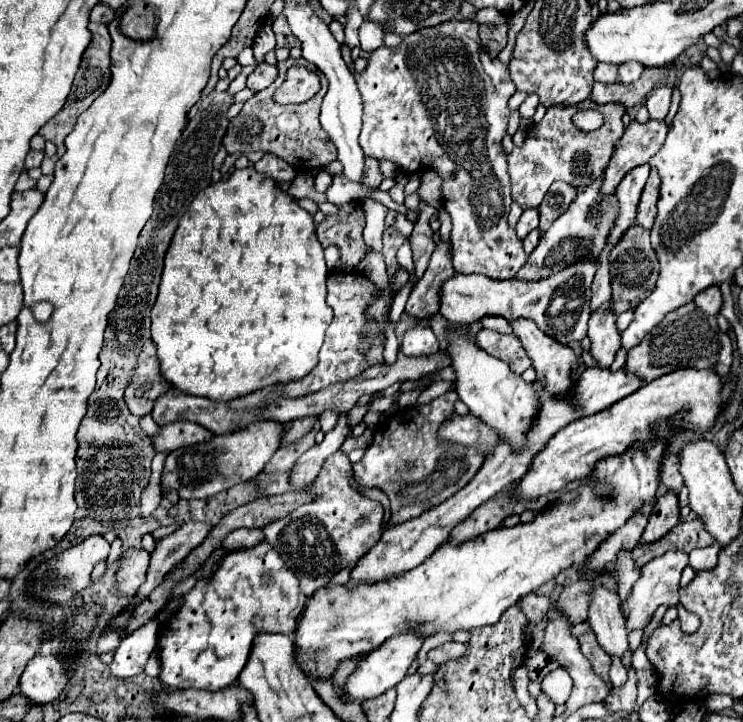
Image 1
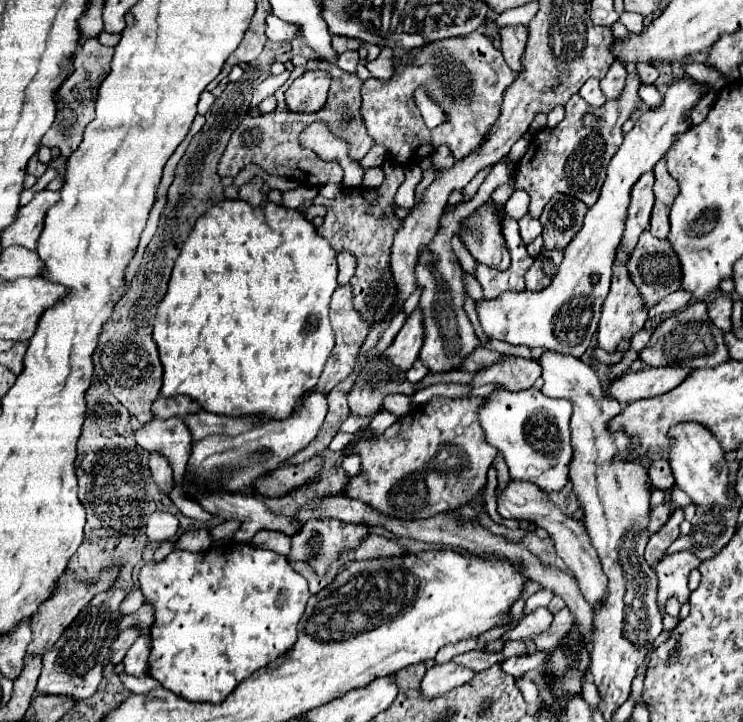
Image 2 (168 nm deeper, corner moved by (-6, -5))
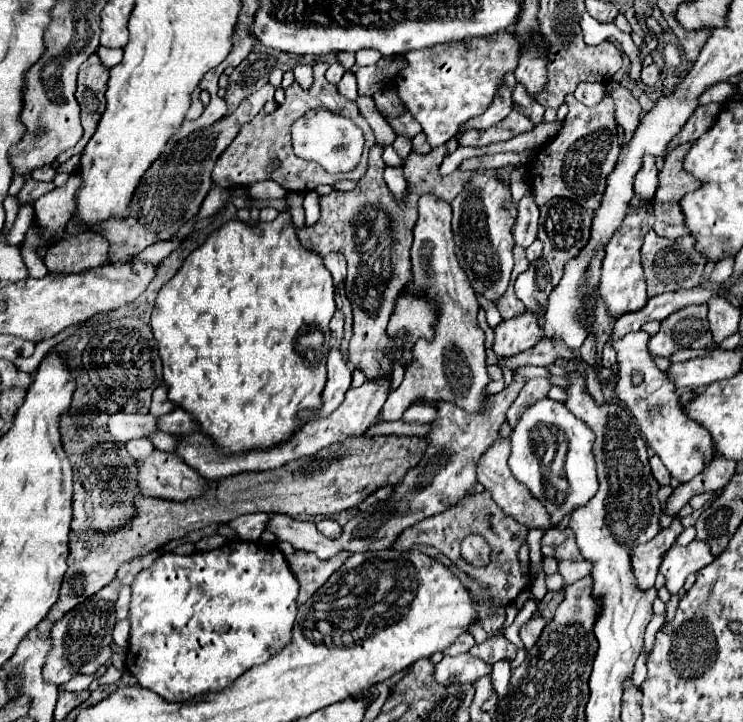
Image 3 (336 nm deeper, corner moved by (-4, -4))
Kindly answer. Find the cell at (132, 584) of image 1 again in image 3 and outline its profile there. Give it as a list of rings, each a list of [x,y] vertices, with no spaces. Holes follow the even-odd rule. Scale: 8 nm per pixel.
[[[124,587],[120,591],[120,597],[116,601],[116,617],[126,619],[128,617],[128,605],[130,605],[130,587]]]

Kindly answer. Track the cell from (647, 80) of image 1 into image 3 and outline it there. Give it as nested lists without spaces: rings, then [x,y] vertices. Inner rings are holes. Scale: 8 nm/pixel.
[[[582,83],[574,91],[574,97],[578,101],[582,101],[584,105],[590,105],[590,107],[598,105],[604,95],[606,95],[606,91],[604,91],[604,85],[602,83]]]

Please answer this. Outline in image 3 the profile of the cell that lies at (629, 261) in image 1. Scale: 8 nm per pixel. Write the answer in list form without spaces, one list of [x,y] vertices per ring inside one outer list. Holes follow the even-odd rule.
[[[650,231],[644,237],[642,245],[642,267],[646,275],[648,285],[648,297],[656,297],[666,291],[680,291],[680,289],[692,289],[700,283],[700,275],[704,271],[706,259],[694,249],[692,237],[678,237],[678,239],[664,239],[658,237],[654,231]]]

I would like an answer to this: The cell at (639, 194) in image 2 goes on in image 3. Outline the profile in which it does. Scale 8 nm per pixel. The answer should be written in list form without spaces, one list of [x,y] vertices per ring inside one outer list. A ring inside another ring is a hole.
[[[650,155],[644,159],[646,161],[642,161],[642,169],[634,179],[634,193],[642,199],[652,199],[658,185],[658,165],[656,165],[656,159]]]

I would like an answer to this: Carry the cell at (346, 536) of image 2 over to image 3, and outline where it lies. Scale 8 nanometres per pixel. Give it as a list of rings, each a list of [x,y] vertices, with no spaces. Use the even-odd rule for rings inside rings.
[[[322,519],[322,521],[318,521],[318,523],[316,523],[316,529],[318,529],[324,537],[330,537],[330,539],[340,537],[340,533],[342,533],[342,527],[340,527],[338,521],[334,521],[334,519]]]

